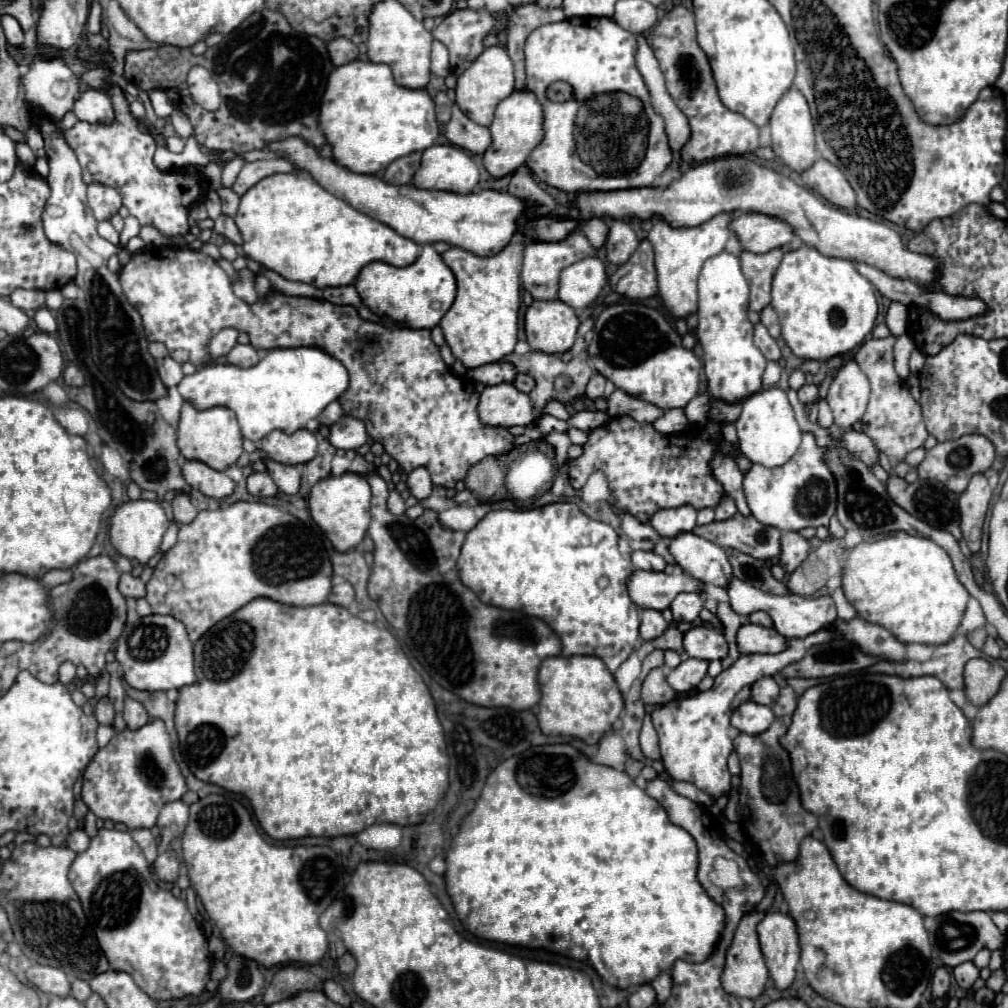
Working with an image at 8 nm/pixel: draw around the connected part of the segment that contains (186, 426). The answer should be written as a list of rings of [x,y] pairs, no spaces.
[[[189,401],[183,403],[179,429],[177,429],[177,445],[185,459],[197,459],[217,471],[223,471],[229,465],[233,465],[239,459],[239,455],[243,453],[241,441],[243,441],[243,435],[241,435],[237,417],[231,409],[209,407],[209,409],[201,411],[201,409],[193,407],[193,403],[189,403]]]

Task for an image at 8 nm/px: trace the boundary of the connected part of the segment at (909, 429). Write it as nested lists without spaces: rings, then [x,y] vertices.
[[[889,335],[885,339],[867,339],[853,355],[853,361],[865,371],[869,383],[871,383],[871,399],[867,405],[867,413],[863,415],[861,431],[873,439],[875,447],[883,451],[891,465],[895,467],[899,461],[905,459],[905,455],[917,447],[923,445],[927,439],[927,429],[923,423],[921,407],[909,393],[905,381],[899,379],[899,375],[893,369],[893,345],[895,345],[895,335]]]

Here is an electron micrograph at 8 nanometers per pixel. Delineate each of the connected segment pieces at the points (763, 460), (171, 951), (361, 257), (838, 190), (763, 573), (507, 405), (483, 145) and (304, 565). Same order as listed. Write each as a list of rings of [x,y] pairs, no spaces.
[[[777,387],[753,393],[749,399],[745,399],[743,411],[739,419],[735,421],[735,427],[737,427],[737,437],[741,443],[741,453],[751,463],[759,463],[763,467],[779,467],[787,463],[799,449],[801,435],[803,435],[797,425],[793,407],[789,405],[787,393]]]
[[[99,829],[87,851],[73,861],[69,879],[111,969],[129,973],[155,1001],[205,993],[211,971],[207,939],[185,901],[153,881],[149,863],[129,833]]]
[[[277,173],[261,179],[243,197],[235,223],[243,235],[243,251],[265,269],[279,273],[289,281],[303,281],[317,289],[341,287],[355,281],[357,273],[371,261],[383,261],[395,267],[411,265],[419,255],[419,245],[401,237],[385,223],[371,219],[369,215],[353,209],[343,199],[327,193],[307,173]]]
[[[817,159],[813,167],[801,173],[801,179],[809,189],[821,193],[829,203],[843,209],[855,209],[855,191],[851,189],[845,175],[837,167],[833,167],[833,163]]]
[[[727,549],[727,559],[733,567],[733,575],[743,579],[743,581],[751,581],[751,585],[759,587],[761,591],[773,593],[773,595],[787,595],[789,589],[785,587],[785,583],[773,579],[771,569],[767,567],[765,561],[753,559],[751,555],[745,555],[737,549]]]
[[[499,383],[483,389],[479,401],[479,419],[485,425],[525,427],[535,419],[535,411],[527,393],[519,391],[513,383]]]
[[[453,103],[453,117],[445,125],[445,137],[471,153],[485,153],[491,147],[491,133],[487,127],[473,123],[459,107]]]
[[[237,501],[225,509],[203,509],[193,523],[179,529],[177,543],[161,557],[151,581],[147,583],[145,599],[153,613],[173,615],[183,621],[189,639],[197,641],[217,621],[229,617],[233,611],[257,597],[269,597],[297,607],[325,603],[331,591],[331,575],[333,567],[323,547],[319,527],[307,525],[291,513],[261,501]]]

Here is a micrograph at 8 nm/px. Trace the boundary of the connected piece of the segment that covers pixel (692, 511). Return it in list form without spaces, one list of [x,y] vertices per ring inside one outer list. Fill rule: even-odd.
[[[681,505],[675,509],[661,509],[651,517],[653,529],[667,539],[673,539],[679,531],[691,531],[697,523],[697,509],[689,505]]]

